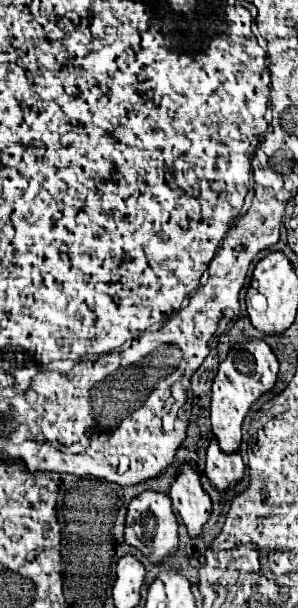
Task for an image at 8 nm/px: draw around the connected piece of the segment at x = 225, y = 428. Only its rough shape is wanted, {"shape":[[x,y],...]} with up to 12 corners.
{"shape":[[260,338],[230,346],[212,384],[212,430],[236,452],[242,420],[278,374]]}

